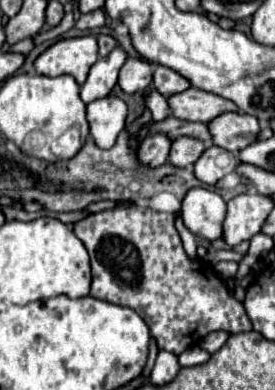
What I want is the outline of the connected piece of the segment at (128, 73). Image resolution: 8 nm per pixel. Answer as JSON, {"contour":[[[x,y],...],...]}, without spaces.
{"contour":[[[128,57],[120,69],[118,85],[126,93],[138,93],[152,85],[152,65],[144,59]]]}

